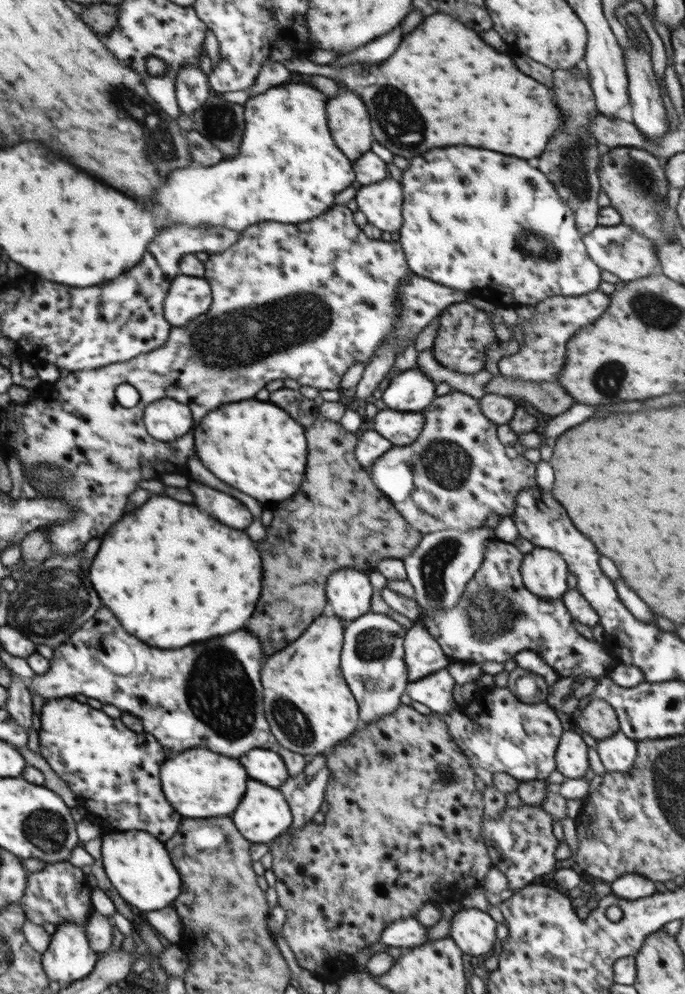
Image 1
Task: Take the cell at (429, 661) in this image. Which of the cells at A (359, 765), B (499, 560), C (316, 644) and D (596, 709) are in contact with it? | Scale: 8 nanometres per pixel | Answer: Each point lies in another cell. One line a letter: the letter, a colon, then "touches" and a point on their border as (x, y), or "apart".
A: apart
B: touches (436, 641)
C: apart
D: apart

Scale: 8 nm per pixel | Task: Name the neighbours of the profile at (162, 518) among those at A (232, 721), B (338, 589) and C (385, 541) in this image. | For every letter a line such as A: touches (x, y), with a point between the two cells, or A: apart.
A: touches (160, 647)
B: apart
C: touches (261, 583)

